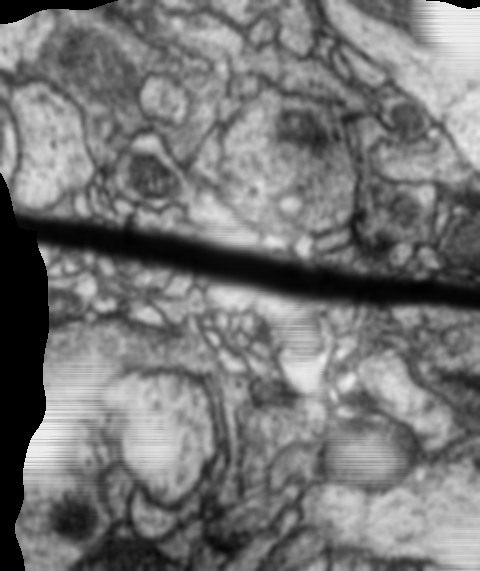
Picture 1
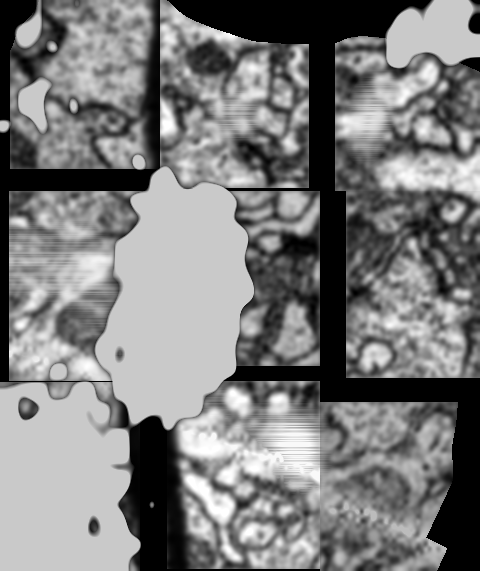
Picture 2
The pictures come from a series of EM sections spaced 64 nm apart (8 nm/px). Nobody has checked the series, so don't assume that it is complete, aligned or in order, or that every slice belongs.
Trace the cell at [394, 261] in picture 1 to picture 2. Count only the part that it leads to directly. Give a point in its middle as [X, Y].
[315, 497]

